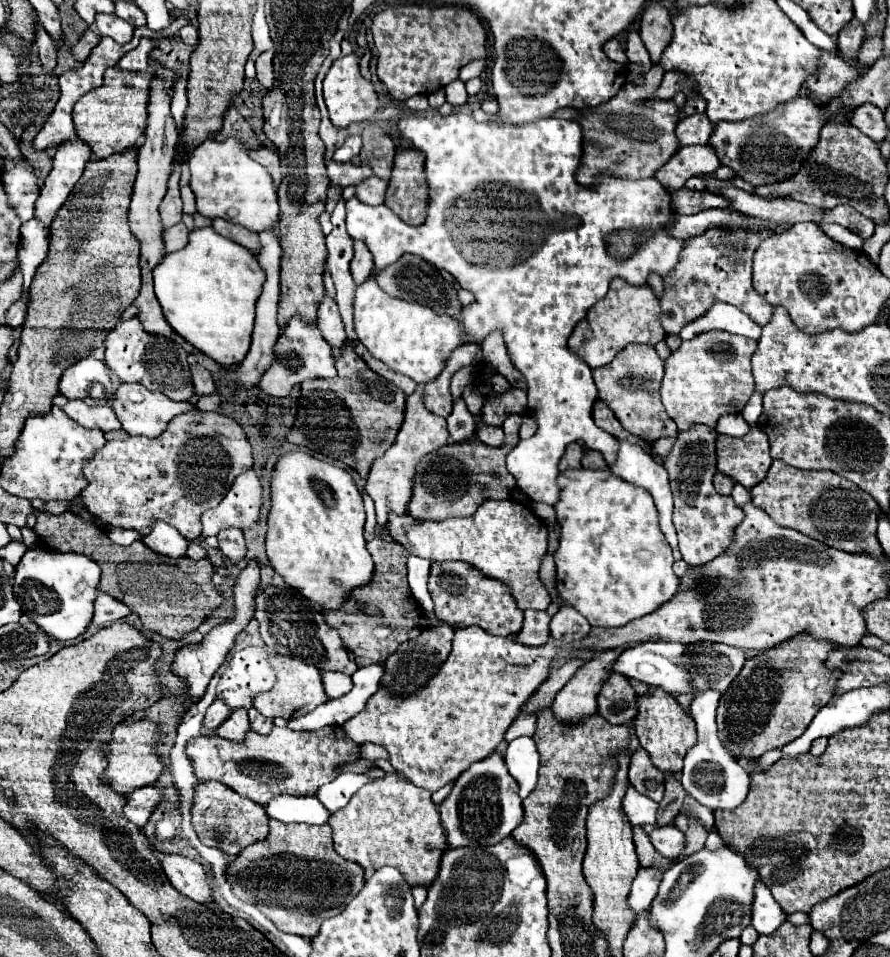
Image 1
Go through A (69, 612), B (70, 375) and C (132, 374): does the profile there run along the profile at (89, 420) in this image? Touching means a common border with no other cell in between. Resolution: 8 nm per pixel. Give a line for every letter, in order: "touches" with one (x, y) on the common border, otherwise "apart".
A: apart
B: touches (89, 404)
C: apart

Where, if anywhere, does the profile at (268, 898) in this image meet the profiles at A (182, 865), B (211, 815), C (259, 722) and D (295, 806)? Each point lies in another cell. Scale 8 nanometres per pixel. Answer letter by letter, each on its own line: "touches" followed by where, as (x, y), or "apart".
A: apart
B: touches (258, 840)
C: apart
D: touches (297, 821)

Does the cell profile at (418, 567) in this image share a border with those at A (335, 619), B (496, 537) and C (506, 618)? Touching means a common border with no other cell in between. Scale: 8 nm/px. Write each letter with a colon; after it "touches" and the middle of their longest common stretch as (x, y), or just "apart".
A: touches (409, 586)
B: touches (419, 556)
C: touches (428, 588)

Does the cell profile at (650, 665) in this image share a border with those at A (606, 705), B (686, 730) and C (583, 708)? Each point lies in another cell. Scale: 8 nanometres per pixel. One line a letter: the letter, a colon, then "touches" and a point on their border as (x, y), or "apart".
A: touches (621, 674)
B: touches (664, 691)
C: touches (620, 654)

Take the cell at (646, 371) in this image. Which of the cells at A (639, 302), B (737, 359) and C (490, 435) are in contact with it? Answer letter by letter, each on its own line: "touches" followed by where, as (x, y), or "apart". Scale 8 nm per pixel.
A: touches (621, 351)
B: touches (663, 403)
C: apart

